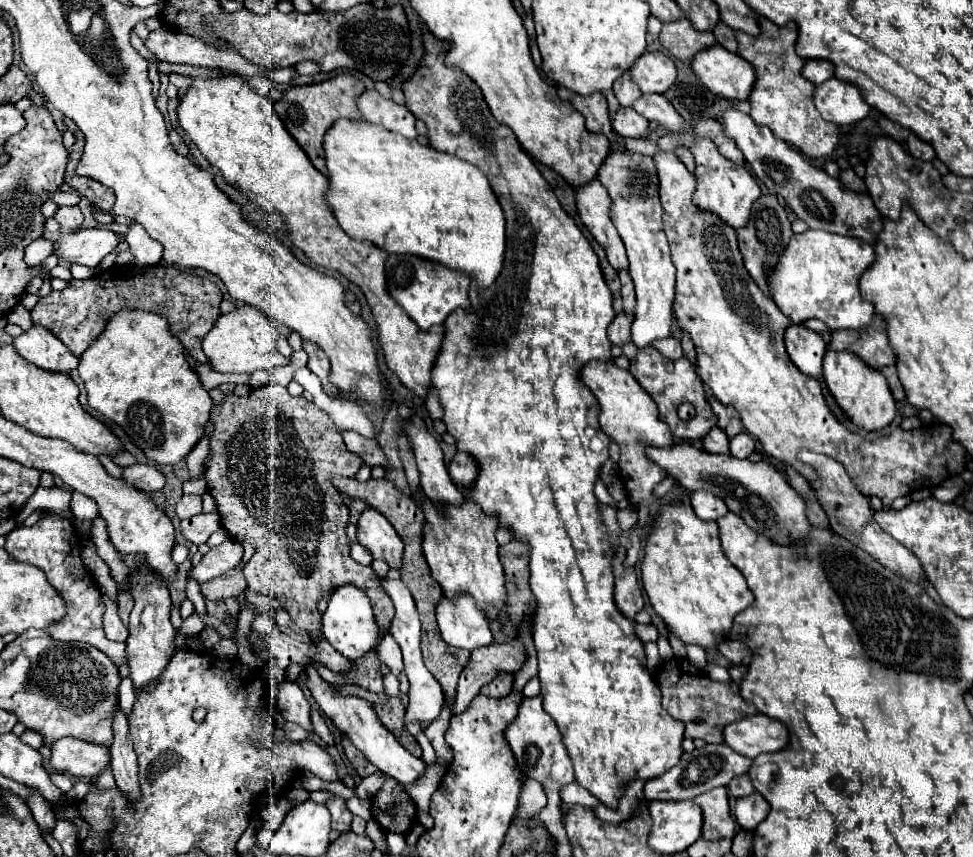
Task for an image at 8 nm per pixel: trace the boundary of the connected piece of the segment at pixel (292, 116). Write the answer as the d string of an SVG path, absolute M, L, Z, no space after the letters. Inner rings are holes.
M339 74L319 84L307 84L307 86L293 86L283 92L283 98L279 102L273 102L275 114L283 120L289 134L299 142L299 146L309 156L311 164L327 176L325 170L325 156L323 156L323 136L329 130L329 126L339 118L349 120L361 120L361 112L357 110L357 96L365 90L363 82L357 80L351 74Z

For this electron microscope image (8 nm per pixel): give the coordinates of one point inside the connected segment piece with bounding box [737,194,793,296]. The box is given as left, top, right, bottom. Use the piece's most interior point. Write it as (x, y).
(767, 231)

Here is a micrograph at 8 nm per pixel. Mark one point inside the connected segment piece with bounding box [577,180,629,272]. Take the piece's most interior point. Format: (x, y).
(593, 202)

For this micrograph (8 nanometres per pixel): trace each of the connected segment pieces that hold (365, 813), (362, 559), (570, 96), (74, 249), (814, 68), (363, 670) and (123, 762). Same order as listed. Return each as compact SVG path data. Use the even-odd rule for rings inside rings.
M354 796L346 800L346 805L354 816L360 816L366 822L373 818L371 802L368 799L361 799Z
M353 542L351 544L351 558L357 562L357 564L361 564L361 566L371 566L371 562L373 562L373 556L369 554L369 550L365 550L361 544L357 544L357 542Z
M559 86L557 88L559 96L569 100L587 120L587 128L595 134L604 134L613 140L616 134L611 130L611 122L609 122L609 110L607 110L607 100L601 92L595 92L591 96L581 96L581 94L575 94L575 92L569 92L567 88Z
M89 228L61 236L55 244L55 252L59 258L69 260L71 264L95 268L107 254L117 248L117 244L119 234L103 228Z
M805 60L801 76L811 80L813 84L821 84L821 82L833 78L833 64L827 60Z
M371 650L369 654L365 654L363 658L357 660L357 668L349 674L345 674L349 680L353 680L357 686L367 688L369 692L383 692L383 676L379 672L379 658L377 654Z
M117 704L115 714L113 714L113 738L115 738L115 740L113 740L113 744L111 744L111 766L113 766L113 772L115 772L117 786L119 786L125 794L129 794L129 798L135 800L135 796L139 796L139 782L137 782L137 754L135 754L135 750L133 750L133 740L131 740L131 734L129 734L127 716L125 716L123 710L119 708L119 704Z

